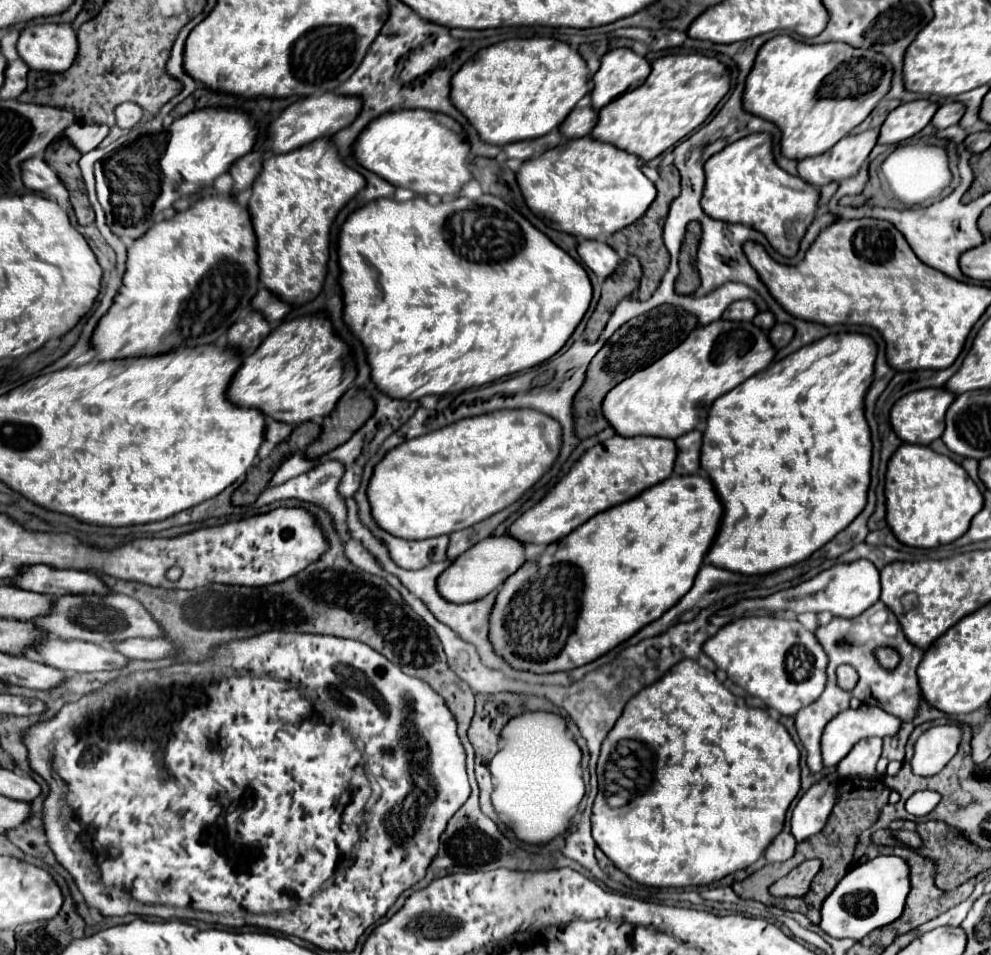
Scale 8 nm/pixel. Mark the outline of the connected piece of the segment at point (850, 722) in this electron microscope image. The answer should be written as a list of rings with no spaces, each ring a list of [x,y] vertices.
[[[861,704],[857,710],[849,708],[849,710],[841,712],[839,716],[836,716],[827,724],[821,737],[821,752],[824,766],[832,767],[839,764],[849,754],[849,750],[863,738],[869,738],[869,736],[879,736],[879,738],[895,736],[899,732],[901,724],[903,722],[897,716],[887,714],[879,706],[865,706],[865,704]]]

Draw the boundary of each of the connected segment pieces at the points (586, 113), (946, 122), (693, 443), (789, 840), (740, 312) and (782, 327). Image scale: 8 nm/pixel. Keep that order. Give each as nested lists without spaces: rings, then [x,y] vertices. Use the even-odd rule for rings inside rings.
[[[587,106],[587,108],[575,108],[565,120],[563,124],[559,126],[559,132],[565,136],[565,138],[581,138],[581,136],[587,136],[591,134],[591,130],[595,128],[597,124],[597,112]]]
[[[947,102],[943,106],[939,106],[939,110],[935,112],[931,124],[935,130],[941,130],[941,128],[949,128],[953,124],[957,124],[965,114],[965,106],[961,102]]]
[[[691,430],[677,440],[677,460],[675,460],[675,472],[677,474],[695,474],[699,470],[699,452],[703,444],[703,432]]]
[[[781,832],[765,850],[765,858],[767,862],[785,862],[787,858],[791,858],[795,854],[795,838],[791,832]]]
[[[737,300],[723,312],[723,320],[753,320],[757,306],[751,300]]]
[[[775,324],[769,332],[769,340],[779,350],[791,342],[793,334],[795,334],[795,328],[791,324]]]

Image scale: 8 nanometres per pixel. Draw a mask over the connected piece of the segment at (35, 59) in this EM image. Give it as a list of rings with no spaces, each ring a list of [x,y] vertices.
[[[31,24],[19,40],[17,52],[31,70],[63,72],[77,56],[77,40],[71,24]]]

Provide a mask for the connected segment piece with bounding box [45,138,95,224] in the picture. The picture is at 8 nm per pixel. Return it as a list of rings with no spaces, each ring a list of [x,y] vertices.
[[[63,138],[55,140],[45,152],[45,162],[59,174],[59,178],[71,192],[71,204],[75,208],[77,220],[81,224],[93,224],[95,212],[93,212],[93,206],[89,204],[87,190],[77,166],[79,158],[81,158],[81,152],[69,140],[63,140]]]

